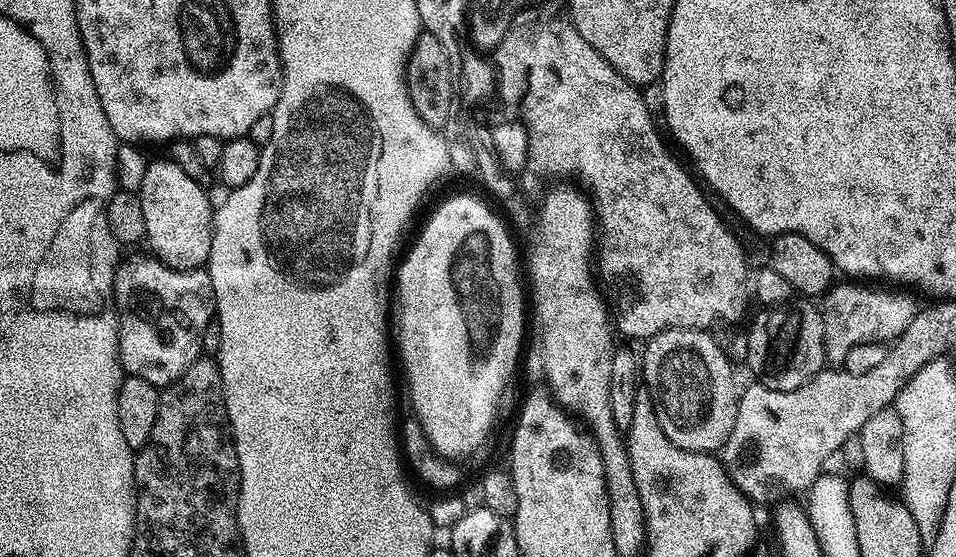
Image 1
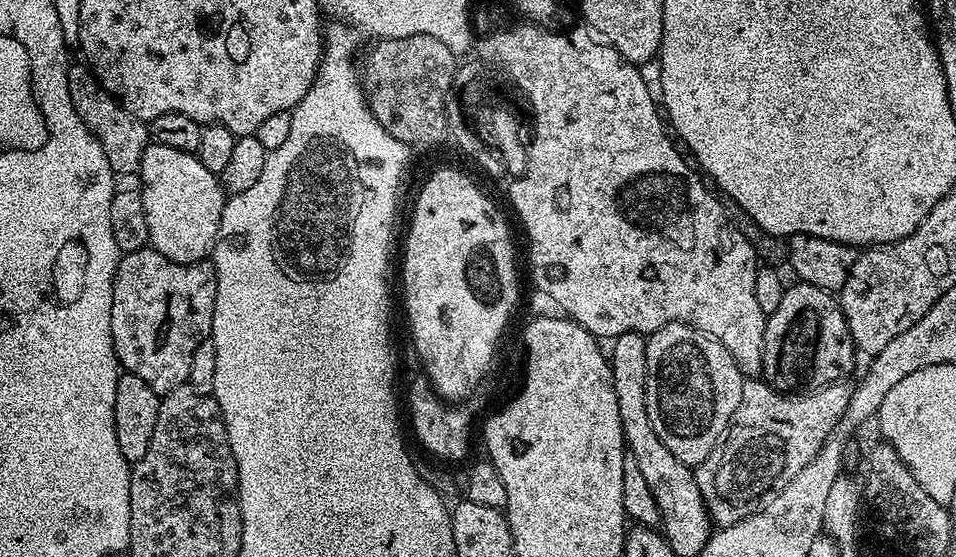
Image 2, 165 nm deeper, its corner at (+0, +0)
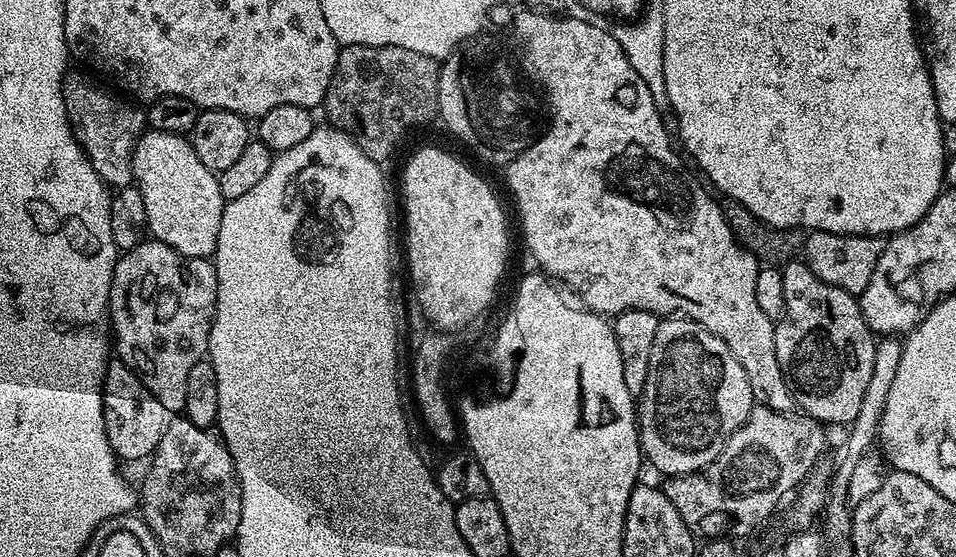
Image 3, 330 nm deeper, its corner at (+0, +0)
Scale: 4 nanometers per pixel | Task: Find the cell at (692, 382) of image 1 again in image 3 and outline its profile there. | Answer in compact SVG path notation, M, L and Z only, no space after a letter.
M664 318L654 334L654 346L650 349L650 374L646 374L646 386L638 398L638 427L640 451L648 460L664 472L665 477L685 476L700 472L714 462L729 447L736 431L746 422L754 407L750 382L746 382L746 370L738 366L738 358L730 354L726 342L695 320Z

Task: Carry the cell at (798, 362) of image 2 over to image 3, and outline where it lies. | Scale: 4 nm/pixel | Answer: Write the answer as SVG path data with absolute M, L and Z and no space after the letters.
M797 258L783 265L784 317L776 324L776 353L795 407L825 426L851 425L874 370L877 337L868 329L860 301L822 282Z

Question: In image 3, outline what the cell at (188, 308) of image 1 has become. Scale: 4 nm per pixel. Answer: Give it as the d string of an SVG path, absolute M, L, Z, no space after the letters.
M145 238L138 246L127 249L117 259L110 282L108 315L110 332L114 337L115 355L162 402L169 414L183 413L190 370L208 351L208 335L216 313L216 266L211 259L178 254L160 240Z

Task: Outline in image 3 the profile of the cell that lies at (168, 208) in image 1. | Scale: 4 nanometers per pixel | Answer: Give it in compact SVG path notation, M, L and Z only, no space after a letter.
M145 131L137 140L132 155L132 175L135 187L139 188L142 194L142 202L146 202L146 218L151 239L160 240L183 256L208 258L215 253L218 226L222 226L222 214L226 202L222 198L217 173L202 166L198 154L194 154L194 146L188 136Z

